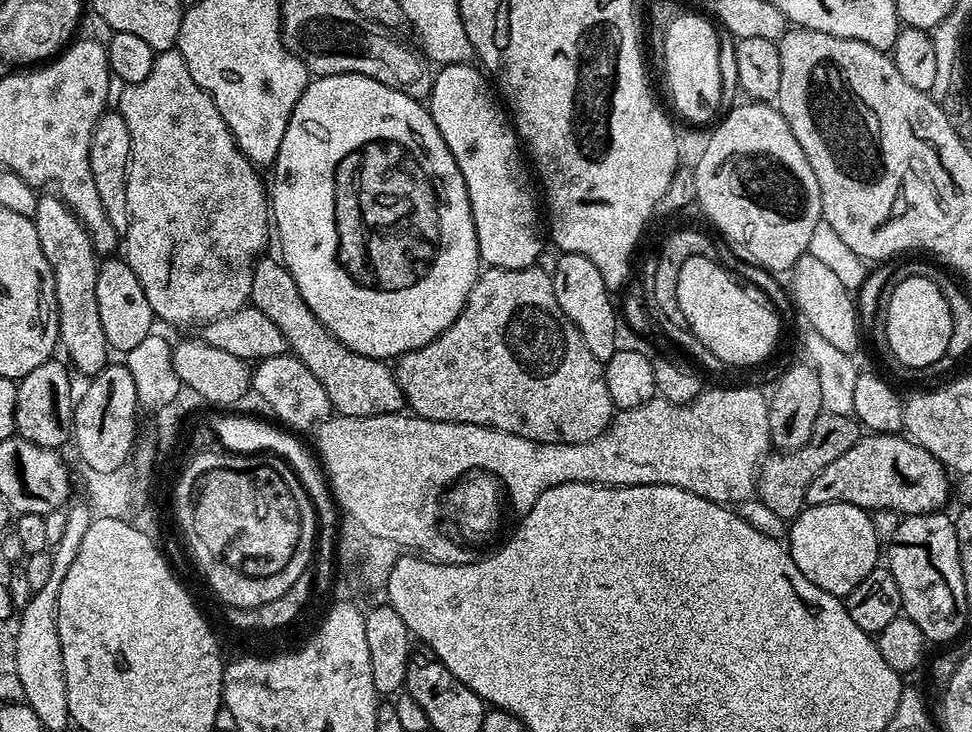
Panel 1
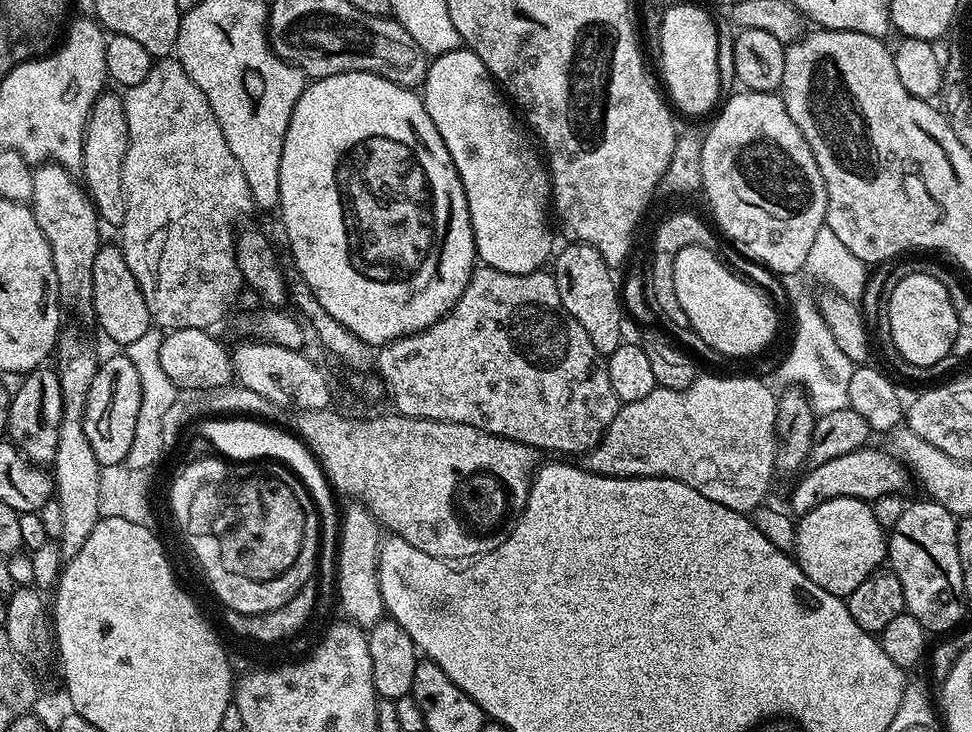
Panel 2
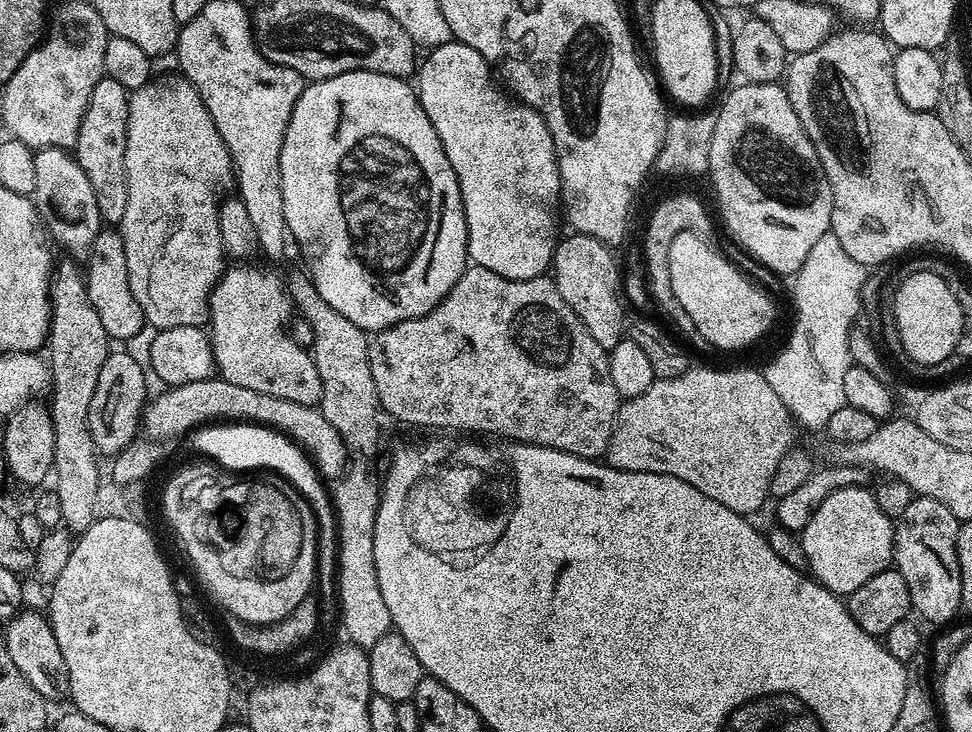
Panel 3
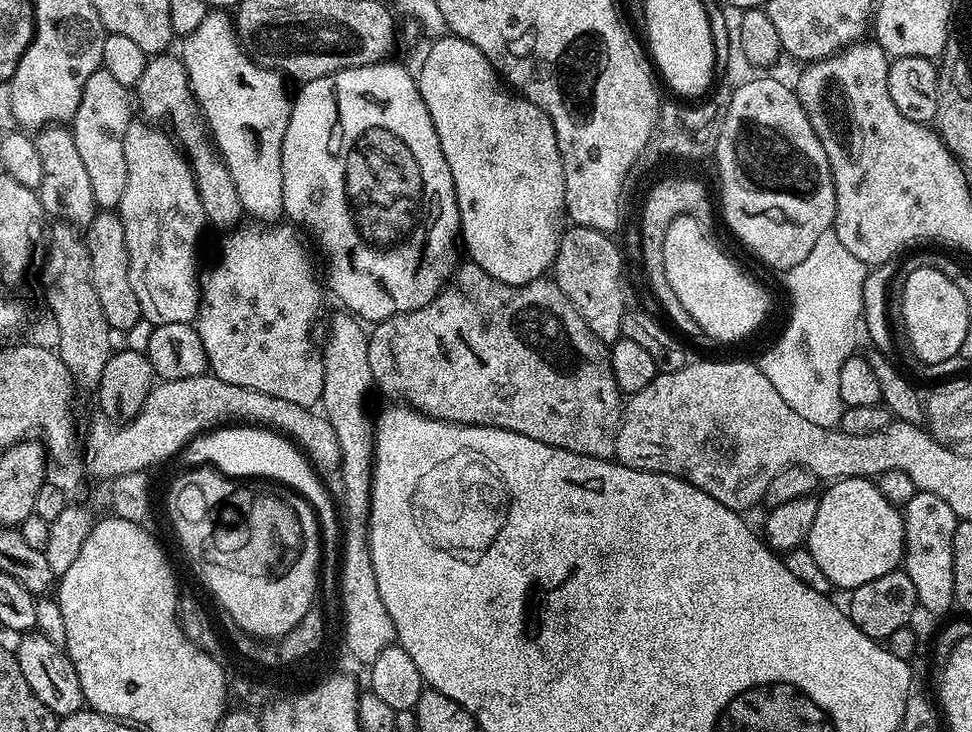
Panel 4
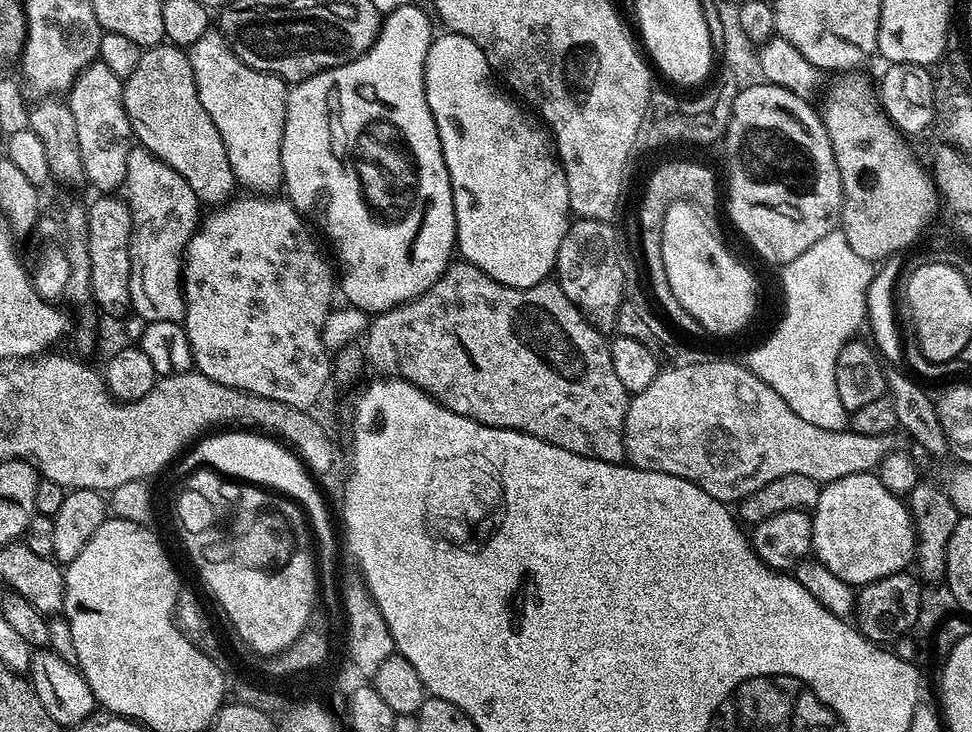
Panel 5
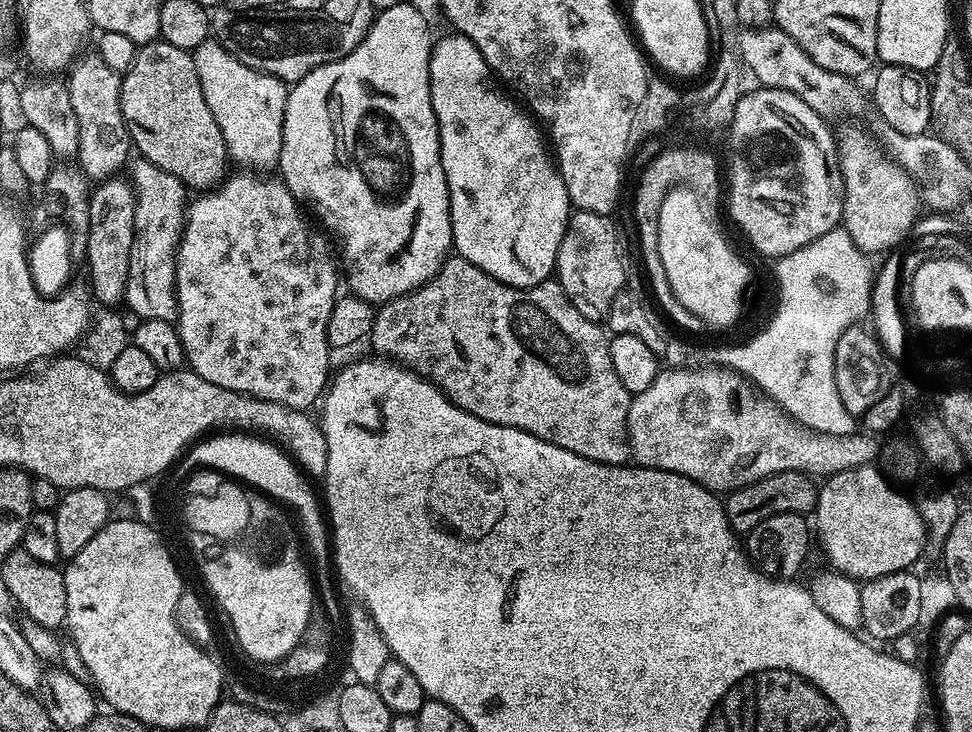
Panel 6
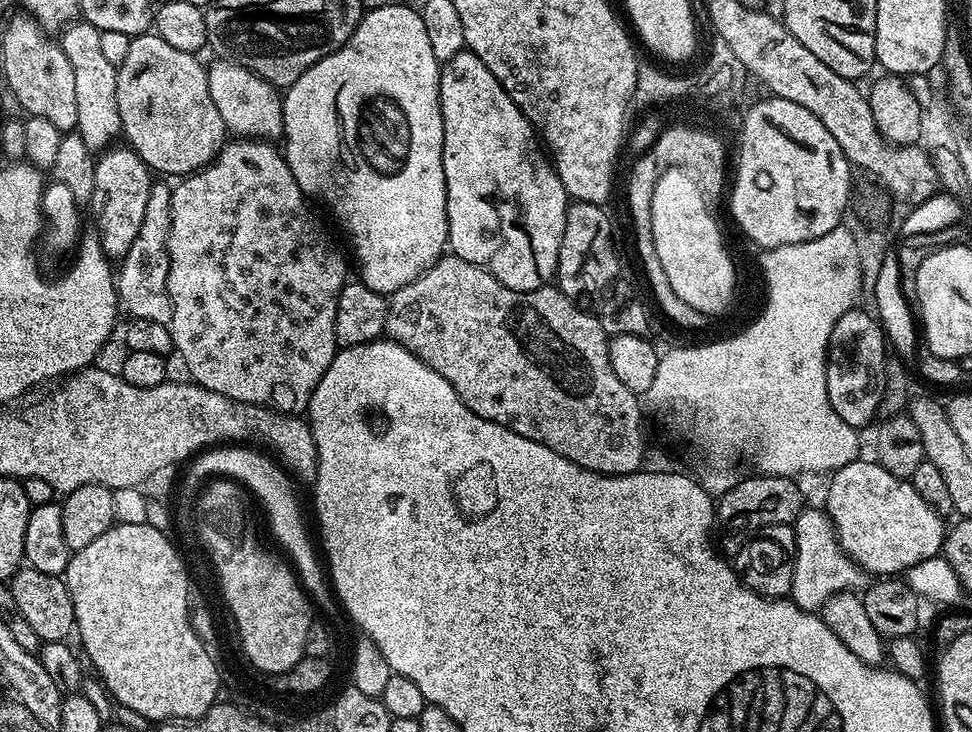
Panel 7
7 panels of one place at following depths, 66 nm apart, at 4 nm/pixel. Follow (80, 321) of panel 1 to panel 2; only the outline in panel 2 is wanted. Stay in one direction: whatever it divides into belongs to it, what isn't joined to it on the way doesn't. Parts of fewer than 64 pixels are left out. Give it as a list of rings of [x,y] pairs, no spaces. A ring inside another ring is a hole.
[[[47,163],[39,165],[33,171],[34,194],[30,201],[30,207],[38,226],[42,226],[42,234],[46,234],[46,242],[50,246],[50,254],[54,258],[54,274],[58,278],[60,298],[65,305],[72,304],[72,308],[84,320],[91,321],[92,295],[94,294],[94,254],[98,254],[102,243],[100,228],[102,221],[97,213],[96,205],[92,203],[92,197],[88,195],[83,183],[76,180],[71,171],[60,164]]]

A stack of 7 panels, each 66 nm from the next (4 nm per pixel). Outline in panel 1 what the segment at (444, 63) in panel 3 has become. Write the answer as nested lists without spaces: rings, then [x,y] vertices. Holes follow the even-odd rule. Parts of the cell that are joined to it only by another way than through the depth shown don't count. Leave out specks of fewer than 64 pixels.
[[[471,63],[443,65],[435,73],[432,81],[432,95],[428,97],[426,107],[434,118],[434,126],[438,126],[438,134],[442,134],[446,146],[450,146],[450,154],[454,154],[454,162],[458,162],[458,170],[462,170],[462,178],[466,182],[466,190],[470,198],[470,210],[474,218],[474,230],[478,238],[481,261],[490,268],[506,270],[530,268],[539,261],[542,251],[540,232],[536,229],[538,192],[534,187],[525,153],[522,151],[522,141],[516,134],[509,113],[494,95],[485,73],[478,72],[473,66],[475,65]]]

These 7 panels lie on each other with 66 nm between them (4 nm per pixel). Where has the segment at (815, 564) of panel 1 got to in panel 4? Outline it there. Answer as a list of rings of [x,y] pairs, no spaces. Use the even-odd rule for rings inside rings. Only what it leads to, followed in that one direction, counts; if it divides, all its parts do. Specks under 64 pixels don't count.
[[[859,476],[846,478],[827,485],[828,488],[816,501],[814,526],[806,529],[806,547],[814,554],[814,562],[818,562],[818,570],[830,578],[833,589],[851,590],[866,582],[874,582],[874,578],[882,578],[882,574],[890,574],[901,567],[904,559],[904,518],[901,509],[882,498],[882,490],[878,490],[875,479]]]

